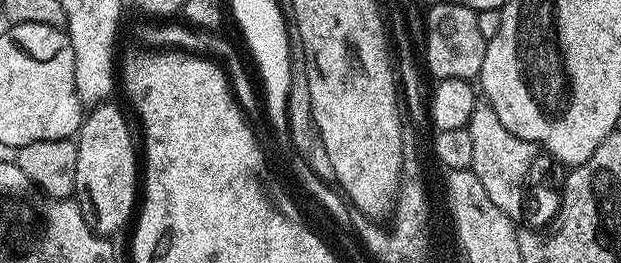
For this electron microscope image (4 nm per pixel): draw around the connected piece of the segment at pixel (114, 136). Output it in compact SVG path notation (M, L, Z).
M113 102L97 103L92 105L84 113L81 121L81 129L77 131L76 137L77 149L79 150L79 163L75 165L75 199L77 204L81 207L81 213L85 216L85 219L89 221L93 226L93 231L106 237L112 237L112 232L117 232L125 223L132 221L135 216L135 209L139 204L139 148L133 145L133 132L129 129L129 124L125 121L125 116L119 109L113 105Z

